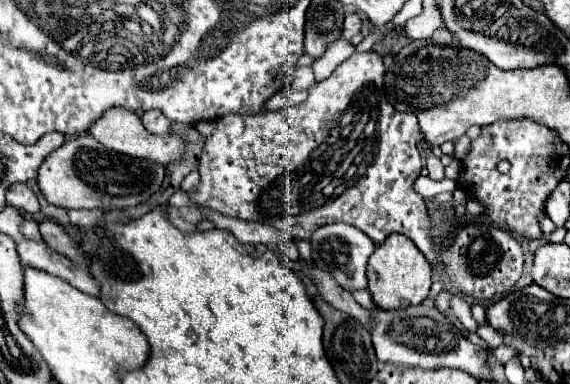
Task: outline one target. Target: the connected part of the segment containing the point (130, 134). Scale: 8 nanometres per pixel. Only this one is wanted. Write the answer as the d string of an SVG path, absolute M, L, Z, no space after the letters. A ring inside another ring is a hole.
M111 107L111 111L105 111L89 129L87 129L101 145L105 145L107 149L111 151L117 151L117 153L125 153L125 155L131 155L131 157L143 157L143 159L153 159L153 161L159 161L163 165L169 165L171 161L179 159L185 151L185 141L179 139L177 135L173 133L167 133L167 135L151 135L141 119L133 113L133 111L125 111L123 107Z

